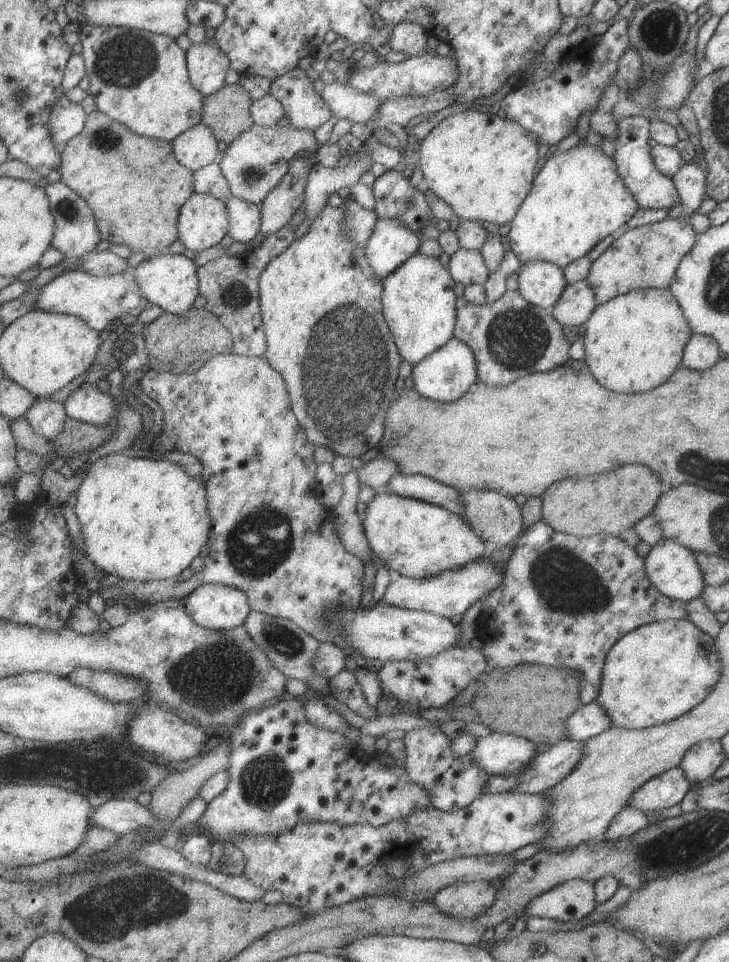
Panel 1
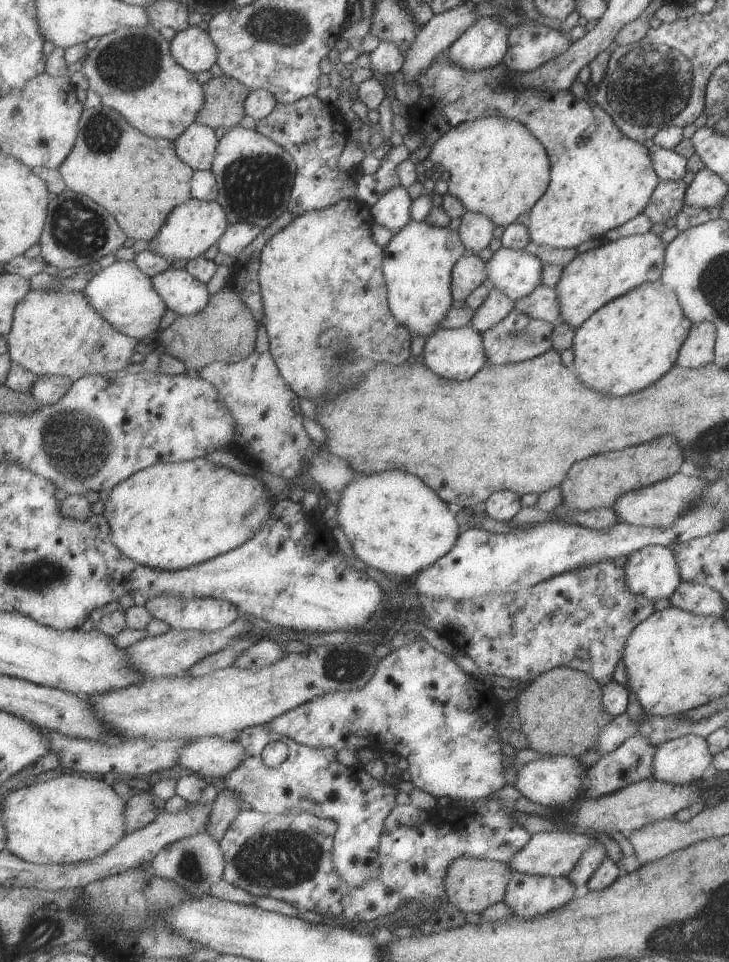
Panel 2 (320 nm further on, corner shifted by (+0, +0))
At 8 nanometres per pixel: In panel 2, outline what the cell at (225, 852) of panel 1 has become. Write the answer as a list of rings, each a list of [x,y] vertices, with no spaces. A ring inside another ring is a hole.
[[[231,789],[219,791],[217,798],[209,805],[210,823],[207,832],[211,833],[219,842],[227,836],[232,822],[245,810],[244,798]]]

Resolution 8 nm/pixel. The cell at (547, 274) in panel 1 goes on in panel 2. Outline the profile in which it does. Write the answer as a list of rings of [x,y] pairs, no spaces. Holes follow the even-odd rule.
[[[503,246],[492,252],[491,258],[484,262],[485,274],[487,275],[485,284],[496,288],[512,301],[529,294],[533,287],[540,284],[541,269],[544,264],[537,260],[525,249],[508,249]]]

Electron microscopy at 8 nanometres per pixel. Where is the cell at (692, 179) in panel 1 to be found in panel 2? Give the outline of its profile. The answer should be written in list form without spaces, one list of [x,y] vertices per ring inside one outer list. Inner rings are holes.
[[[659,181],[651,193],[643,214],[652,224],[654,222],[667,222],[673,218],[684,205],[686,184],[683,181]]]

